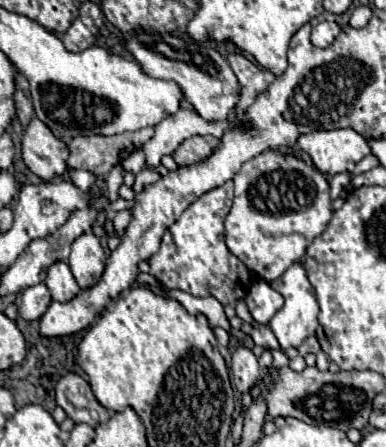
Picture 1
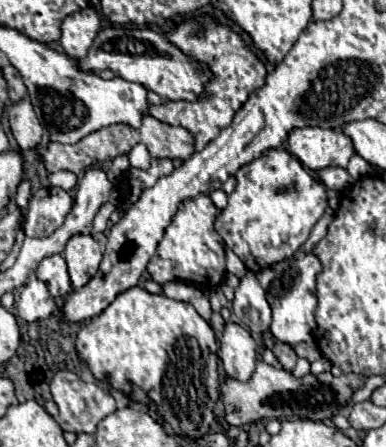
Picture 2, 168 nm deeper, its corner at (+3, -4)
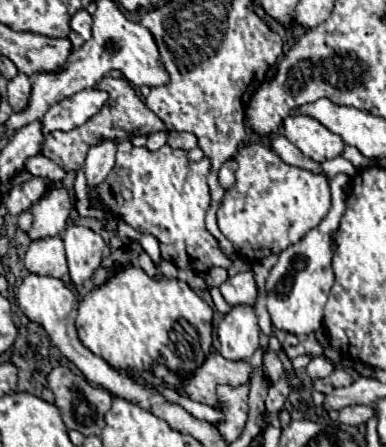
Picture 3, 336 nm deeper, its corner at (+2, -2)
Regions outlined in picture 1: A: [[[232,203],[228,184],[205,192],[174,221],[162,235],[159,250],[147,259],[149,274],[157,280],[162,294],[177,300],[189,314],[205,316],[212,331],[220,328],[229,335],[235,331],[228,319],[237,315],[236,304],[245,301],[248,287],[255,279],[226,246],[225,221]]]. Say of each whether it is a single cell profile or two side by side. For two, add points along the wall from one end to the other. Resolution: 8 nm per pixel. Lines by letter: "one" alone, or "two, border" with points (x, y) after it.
A: two, border (167, 295), (172, 290), (180, 290), (195, 296), (211, 296), (221, 305), (228, 318)

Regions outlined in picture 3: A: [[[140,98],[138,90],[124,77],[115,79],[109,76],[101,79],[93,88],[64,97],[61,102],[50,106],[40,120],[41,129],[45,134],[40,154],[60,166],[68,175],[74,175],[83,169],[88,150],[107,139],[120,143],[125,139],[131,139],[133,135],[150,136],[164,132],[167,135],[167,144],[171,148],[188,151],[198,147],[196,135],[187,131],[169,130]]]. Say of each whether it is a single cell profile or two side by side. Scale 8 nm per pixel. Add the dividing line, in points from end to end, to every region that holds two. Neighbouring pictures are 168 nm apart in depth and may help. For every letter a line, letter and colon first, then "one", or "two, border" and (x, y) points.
A: two, border (94, 87), (103, 89), (108, 95), (107, 102), (94, 115), (74, 129), (45, 134)

